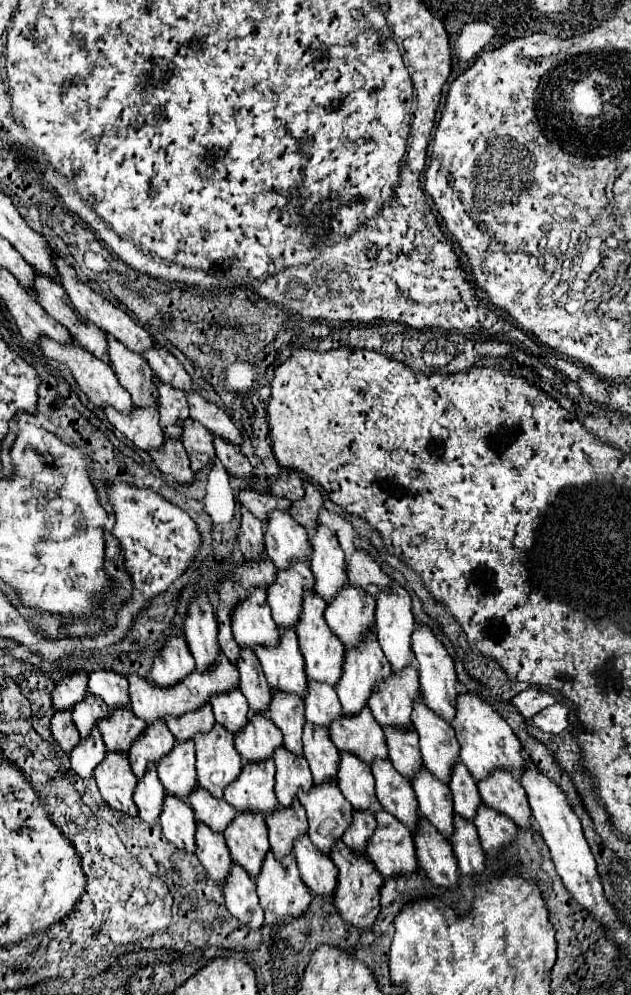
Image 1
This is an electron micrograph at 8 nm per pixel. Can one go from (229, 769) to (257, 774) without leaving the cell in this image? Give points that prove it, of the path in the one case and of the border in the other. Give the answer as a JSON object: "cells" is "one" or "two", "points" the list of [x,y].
{"cells":"two","points":[[223,800],[226,788],[229,785],[234,784],[234,782],[238,780],[239,775],[243,772],[243,767],[245,763]]}

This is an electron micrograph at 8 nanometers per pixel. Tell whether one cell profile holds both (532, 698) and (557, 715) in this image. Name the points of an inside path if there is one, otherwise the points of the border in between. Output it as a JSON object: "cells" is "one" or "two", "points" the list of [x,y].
{"cells":"two","points":[[529,723],[530,720],[533,718],[533,715],[535,715],[535,713],[539,713],[539,711],[545,709],[545,707],[554,705],[558,702]]}

